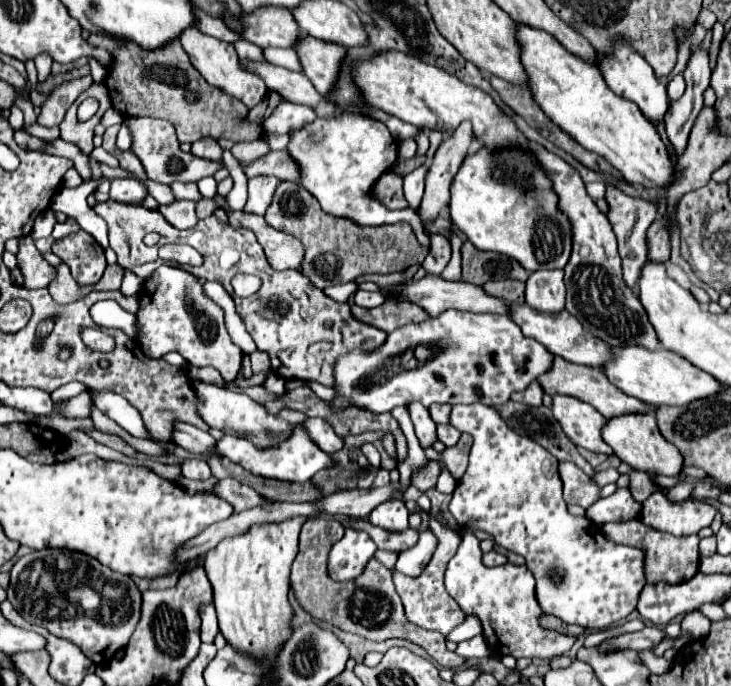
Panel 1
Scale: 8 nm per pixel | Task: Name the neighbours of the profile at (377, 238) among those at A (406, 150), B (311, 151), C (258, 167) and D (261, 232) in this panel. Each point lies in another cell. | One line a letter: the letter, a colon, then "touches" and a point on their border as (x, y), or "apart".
A: apart
B: touches (362, 225)
C: touches (290, 181)
D: touches (290, 235)

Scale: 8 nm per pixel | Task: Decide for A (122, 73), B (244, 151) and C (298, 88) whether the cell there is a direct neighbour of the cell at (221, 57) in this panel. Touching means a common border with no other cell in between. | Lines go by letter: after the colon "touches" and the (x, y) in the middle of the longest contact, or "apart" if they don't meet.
A: touches (206, 80)
B: apart
C: touches (253, 73)

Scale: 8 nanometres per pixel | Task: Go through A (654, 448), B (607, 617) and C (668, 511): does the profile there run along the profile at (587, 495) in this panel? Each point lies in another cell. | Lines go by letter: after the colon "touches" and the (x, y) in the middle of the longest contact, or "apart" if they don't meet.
A: apart
B: touches (561, 484)
C: apart

